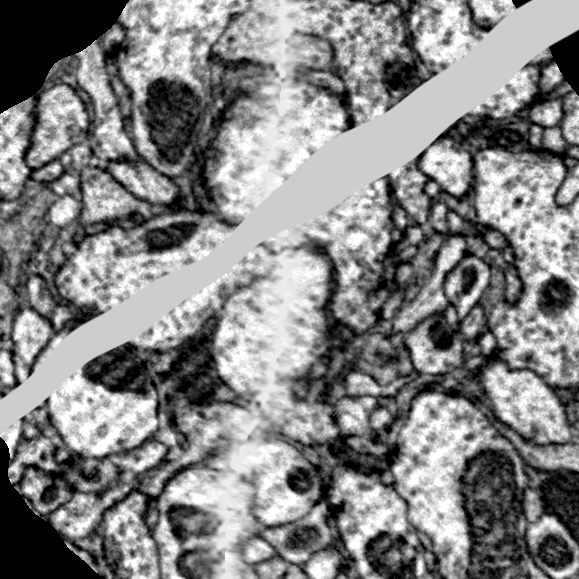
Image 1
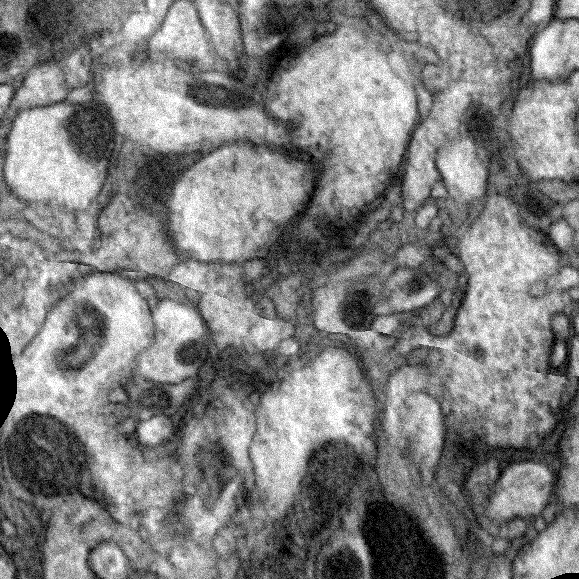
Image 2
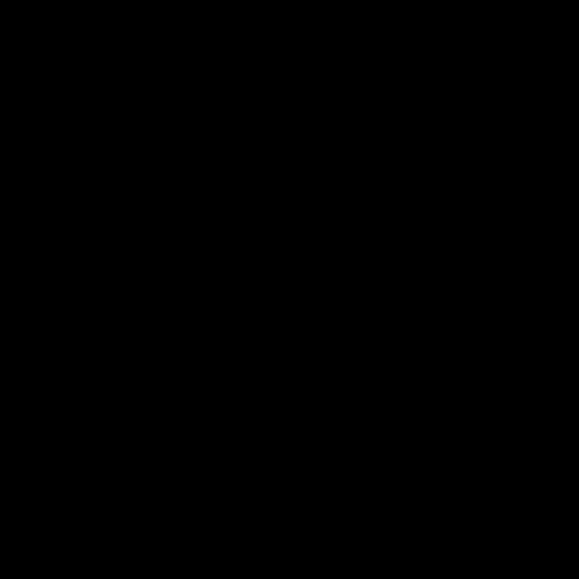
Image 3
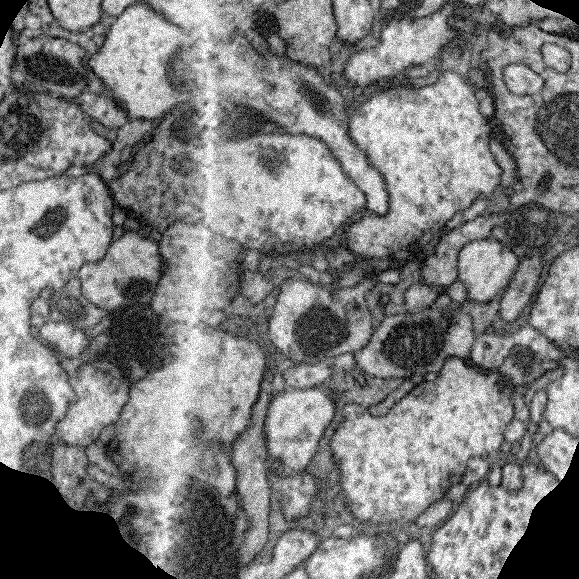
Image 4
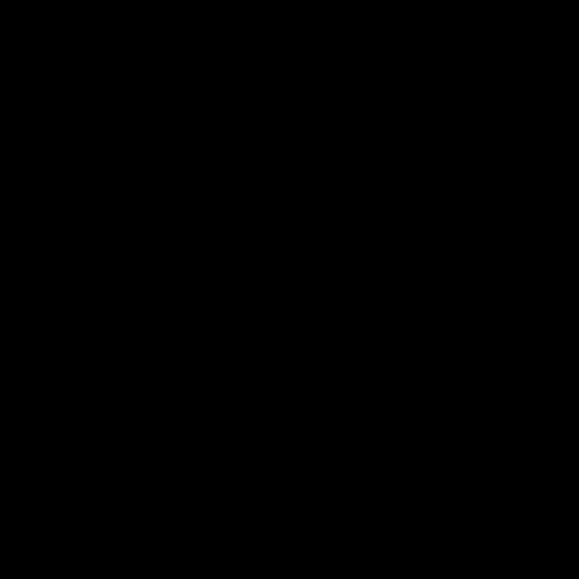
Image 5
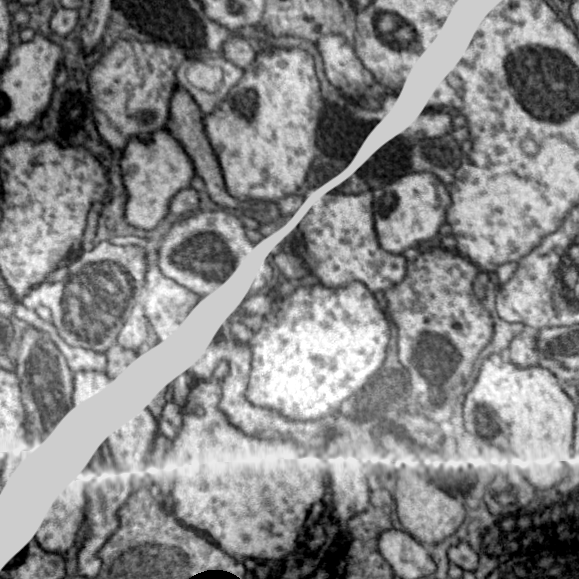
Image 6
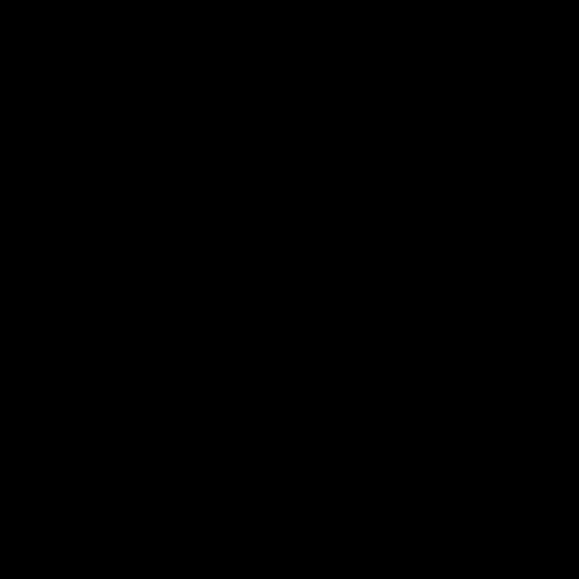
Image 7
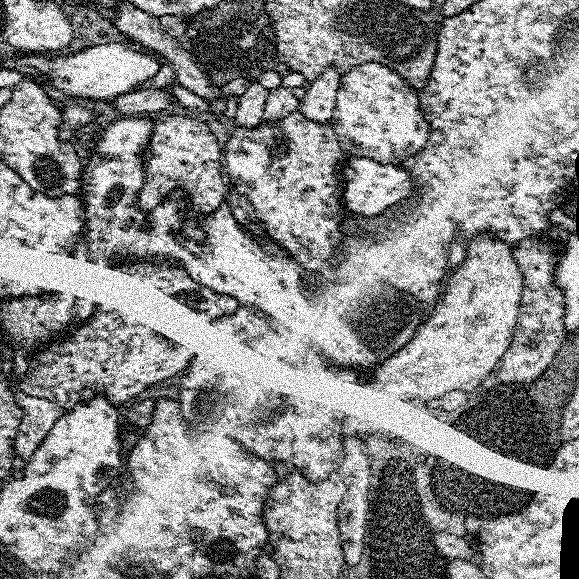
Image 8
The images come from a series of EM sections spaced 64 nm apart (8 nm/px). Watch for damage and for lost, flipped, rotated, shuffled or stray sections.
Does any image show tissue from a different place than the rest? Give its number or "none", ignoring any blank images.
8

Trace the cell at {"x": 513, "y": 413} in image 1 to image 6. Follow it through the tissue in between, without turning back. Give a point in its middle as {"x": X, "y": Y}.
{"x": 152, "y": 172}

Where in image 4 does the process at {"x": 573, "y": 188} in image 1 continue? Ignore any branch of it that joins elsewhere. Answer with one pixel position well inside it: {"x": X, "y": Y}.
{"x": 515, "y": 432}

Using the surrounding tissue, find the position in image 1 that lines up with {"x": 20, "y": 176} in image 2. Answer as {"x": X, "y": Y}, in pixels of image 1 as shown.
{"x": 84, "y": 438}

